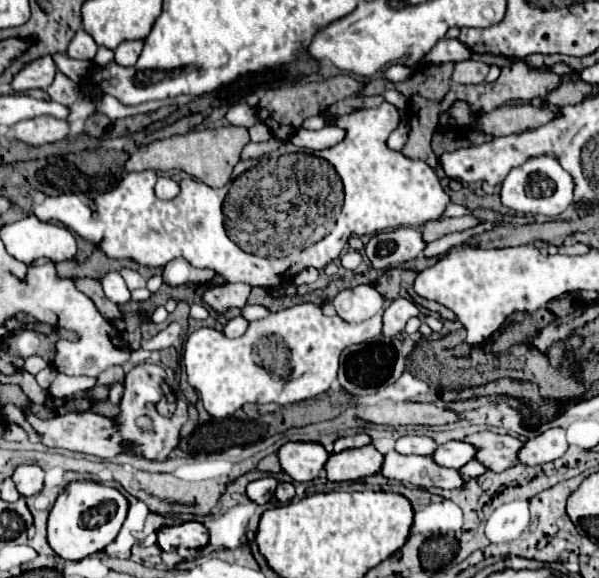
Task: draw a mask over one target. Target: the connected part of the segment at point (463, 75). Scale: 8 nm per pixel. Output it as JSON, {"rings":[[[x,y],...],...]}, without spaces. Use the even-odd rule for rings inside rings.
{"rings":[[[464,60],[464,62],[458,62],[454,66],[452,82],[456,82],[456,84],[480,84],[480,82],[484,82],[488,70],[490,70],[490,66],[484,62]]]}

